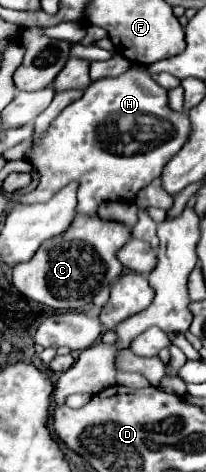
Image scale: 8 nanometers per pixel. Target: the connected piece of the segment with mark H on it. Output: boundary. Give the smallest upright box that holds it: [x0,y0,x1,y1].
[19,65,189,215]

